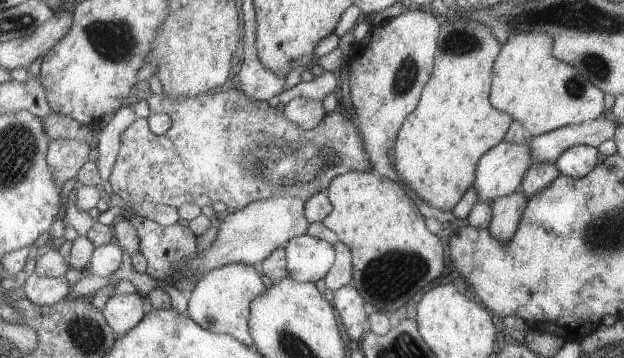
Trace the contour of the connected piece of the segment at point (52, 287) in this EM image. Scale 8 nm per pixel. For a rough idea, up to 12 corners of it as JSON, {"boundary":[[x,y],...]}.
{"boundary":[[28,272],[21,291],[38,306],[71,295],[65,277],[37,277]]}

